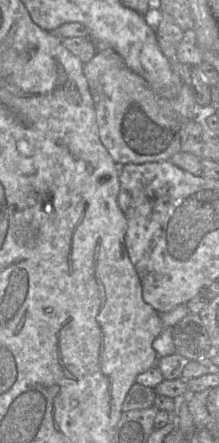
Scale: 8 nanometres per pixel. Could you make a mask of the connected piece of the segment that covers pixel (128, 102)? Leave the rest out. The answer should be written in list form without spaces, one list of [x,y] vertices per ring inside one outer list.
[[[111,48],[98,49],[94,57],[84,64],[83,71],[95,108],[99,139],[116,164],[124,166],[166,161],[181,151],[181,129],[186,123],[200,117],[199,106],[188,86],[183,84],[176,98],[164,98],[145,79],[131,71]]]

